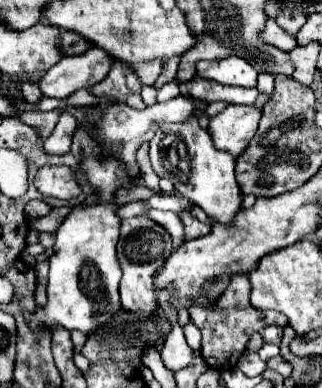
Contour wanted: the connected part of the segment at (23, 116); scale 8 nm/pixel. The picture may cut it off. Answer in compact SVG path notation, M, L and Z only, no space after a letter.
M60 108L50 110L50 112L24 110L24 112L16 112L16 118L18 118L18 120L22 120L24 124L32 126L32 128L36 130L36 134L38 134L42 140L46 140L46 138L52 134L52 130L54 130L54 126L56 126L56 122L58 122L58 116L60 116L60 114L62 114L62 110L60 110Z

